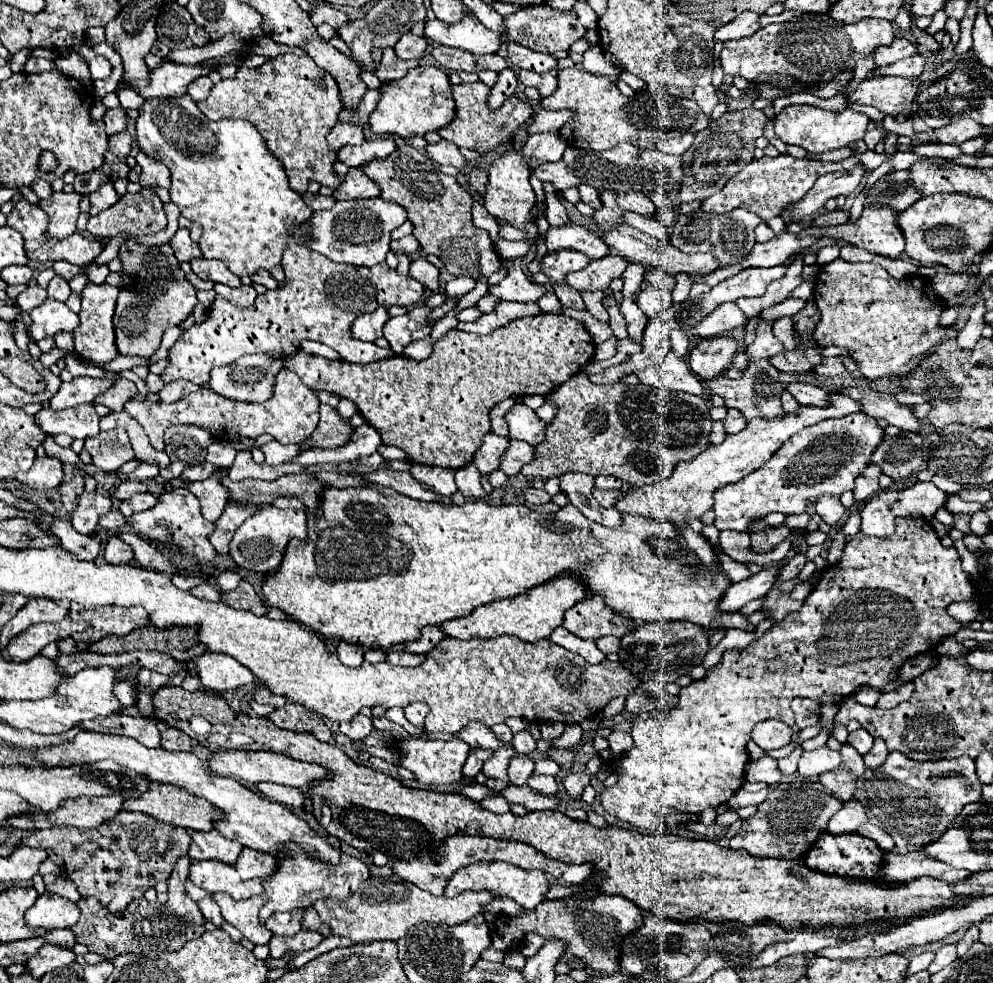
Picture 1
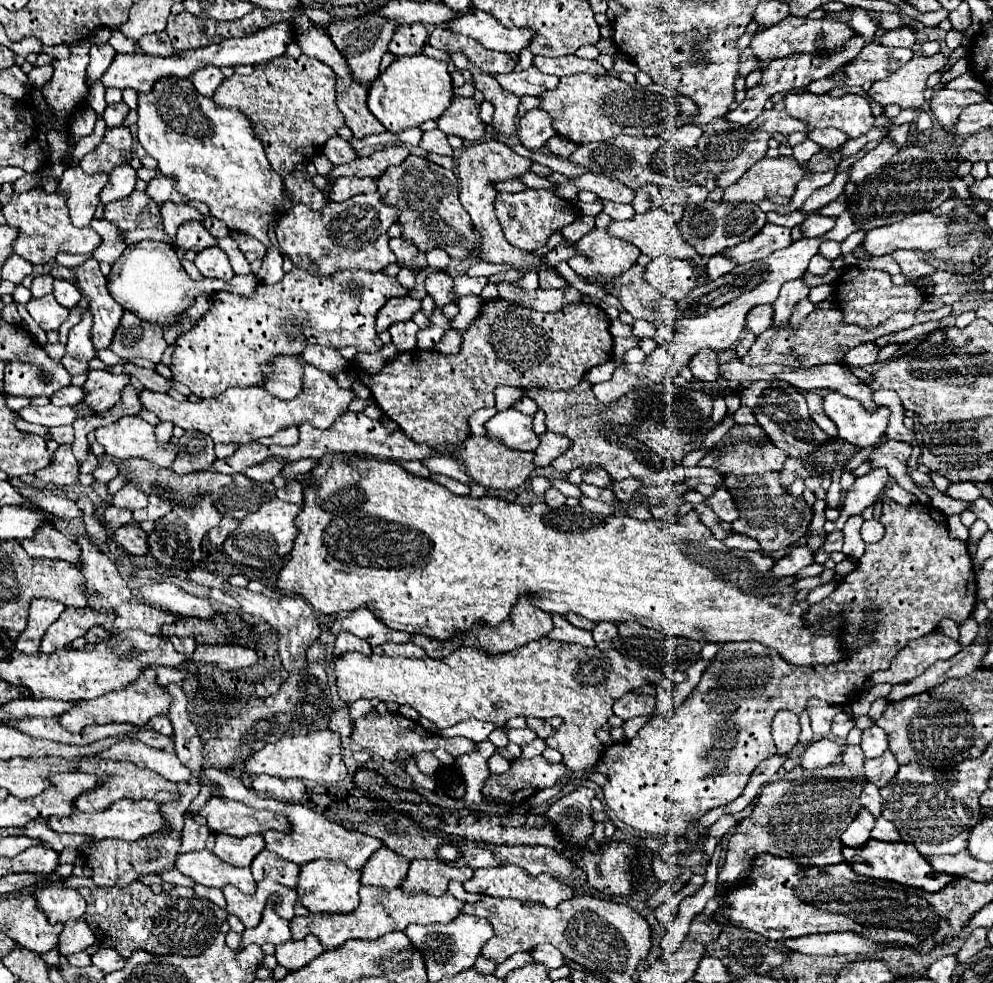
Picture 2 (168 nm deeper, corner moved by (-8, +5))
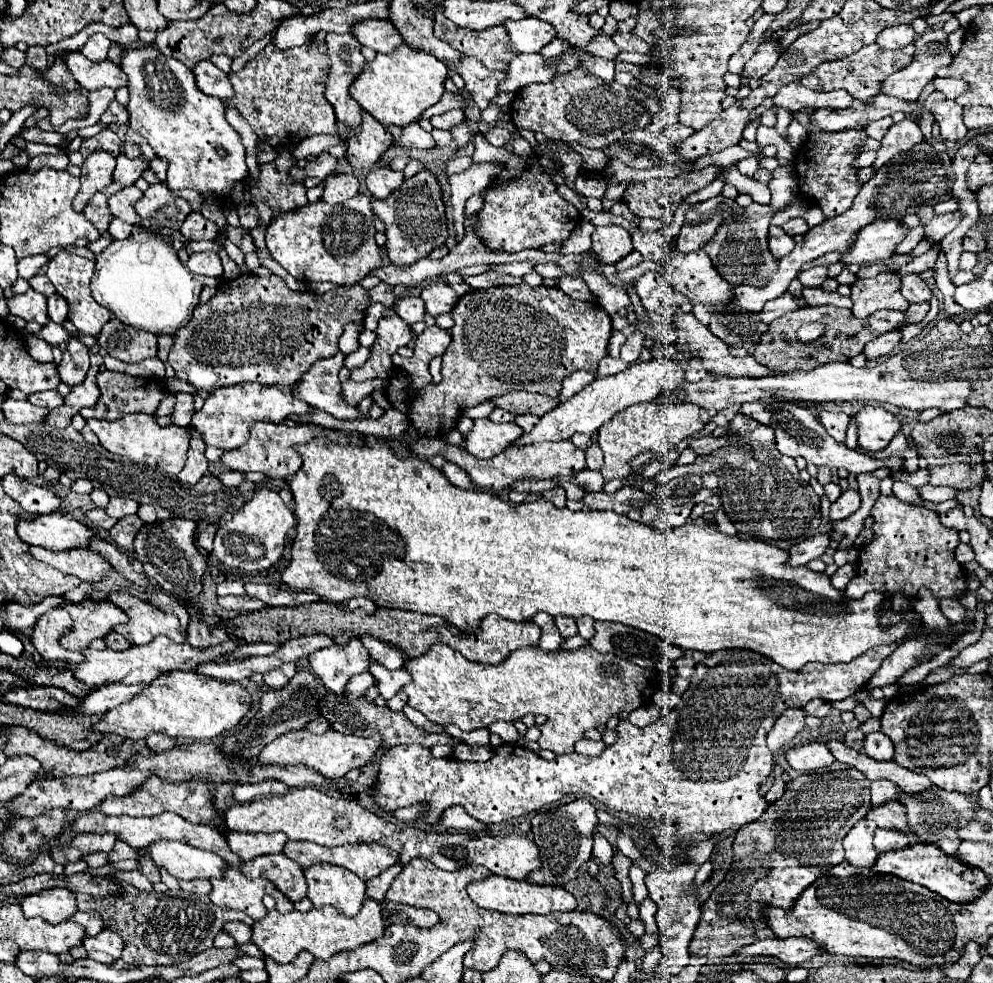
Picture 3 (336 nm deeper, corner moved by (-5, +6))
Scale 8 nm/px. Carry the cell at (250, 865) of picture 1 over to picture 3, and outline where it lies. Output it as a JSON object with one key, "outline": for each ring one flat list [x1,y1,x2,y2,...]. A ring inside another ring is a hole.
{"outline":[[284,853,270,855,270,857,256,857,254,861,248,861,240,871,250,879,256,877,270,879,278,887,278,891,282,891,292,903,302,901,306,897,304,871,298,863,288,859]]}

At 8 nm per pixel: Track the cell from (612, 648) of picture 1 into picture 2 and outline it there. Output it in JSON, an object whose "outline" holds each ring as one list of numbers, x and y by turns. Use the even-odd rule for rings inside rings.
{"outline":[[599,622,595,628,593,628,593,638,597,642,611,642,617,638,617,626,613,622]]}

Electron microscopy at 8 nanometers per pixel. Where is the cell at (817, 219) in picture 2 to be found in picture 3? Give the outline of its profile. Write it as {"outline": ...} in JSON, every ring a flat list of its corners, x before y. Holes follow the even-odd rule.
{"outline":[[792,219,792,221,786,221,782,225,782,229,790,235,790,237,796,237,796,235,804,235,808,231,808,225,804,219]]}

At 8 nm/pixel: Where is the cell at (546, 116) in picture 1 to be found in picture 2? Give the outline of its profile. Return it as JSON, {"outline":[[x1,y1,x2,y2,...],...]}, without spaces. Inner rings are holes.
{"outline":[[529,110,519,120,519,140,527,150,539,150,549,138,553,138,557,132,553,130,553,118,545,110]]}

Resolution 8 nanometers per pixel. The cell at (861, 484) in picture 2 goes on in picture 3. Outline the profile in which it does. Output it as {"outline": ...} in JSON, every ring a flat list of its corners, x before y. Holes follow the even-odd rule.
{"outline":[[848,489,830,505,830,519,842,521,850,517,858,507,860,507,860,493,854,489]]}

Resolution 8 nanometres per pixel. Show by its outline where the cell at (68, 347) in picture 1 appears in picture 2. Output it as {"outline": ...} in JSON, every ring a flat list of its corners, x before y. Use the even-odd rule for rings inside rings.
{"outline":[[91,220,91,228,97,230,97,234,103,238,103,242,99,244,99,248,93,252,93,258,97,262,107,262,107,264,115,264,119,260,119,256,123,254,123,250,127,248,123,244,123,240,119,238,119,228,113,226,107,220]]}

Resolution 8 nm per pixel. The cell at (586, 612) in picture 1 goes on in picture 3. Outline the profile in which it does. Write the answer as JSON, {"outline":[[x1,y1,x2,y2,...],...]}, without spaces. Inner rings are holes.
{"outline":[[556,617,554,621,556,621,556,627,558,627,558,631,560,631,562,637,572,637,572,635,578,633,572,617]]}

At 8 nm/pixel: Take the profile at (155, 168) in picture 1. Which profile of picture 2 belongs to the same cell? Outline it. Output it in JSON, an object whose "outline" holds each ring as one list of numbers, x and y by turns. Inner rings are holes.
{"outline":[[159,172,155,178,151,178,151,180,147,182,147,194,149,194,155,202,159,202,159,206,161,206,165,200,171,200,171,202,187,202,185,196,175,190,175,186,177,186,175,178,165,176,165,174]]}

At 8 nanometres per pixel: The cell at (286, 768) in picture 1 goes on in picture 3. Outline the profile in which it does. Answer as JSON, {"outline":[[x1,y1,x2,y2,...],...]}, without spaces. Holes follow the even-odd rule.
{"outline":[[304,729,300,731,288,731,284,735,280,735,278,739,274,739,270,745,264,747,264,751,260,753,260,763,270,765,308,765,312,769,316,769,318,773,330,777,330,779,340,779,344,777,348,771,352,769,364,769,368,767,376,753,382,747,382,737,372,735,372,737,356,737,356,735,342,735,338,731,328,729,322,735,310,735]]}

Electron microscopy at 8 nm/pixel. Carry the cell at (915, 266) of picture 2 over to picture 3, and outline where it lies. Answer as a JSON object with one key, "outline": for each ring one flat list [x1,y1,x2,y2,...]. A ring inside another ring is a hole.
{"outline":[[904,275,902,277,902,295,910,303,928,303,932,297,932,291,918,275]]}

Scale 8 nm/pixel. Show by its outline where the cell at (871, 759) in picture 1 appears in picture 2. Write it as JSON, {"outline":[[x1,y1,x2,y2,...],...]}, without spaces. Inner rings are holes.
{"outline":[[885,750,879,758,865,762,865,778,875,786,885,786,897,774,897,760,891,750]]}

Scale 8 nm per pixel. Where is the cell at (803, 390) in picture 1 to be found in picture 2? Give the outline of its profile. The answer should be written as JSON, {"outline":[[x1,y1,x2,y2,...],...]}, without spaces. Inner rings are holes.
{"outline":[[827,390,823,394,823,412,829,420,833,420,839,436,859,448,875,444,885,432,889,418,887,406,879,406,877,412,869,414,857,400,833,390]]}

